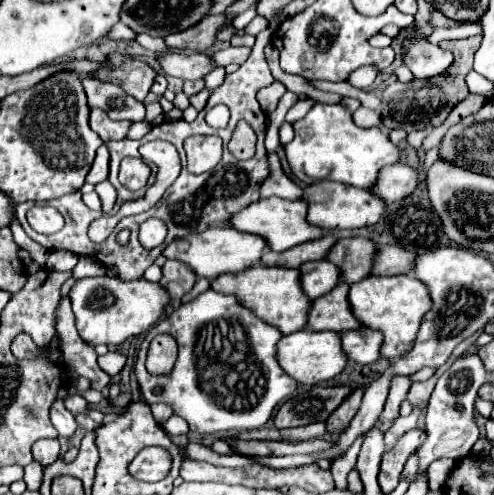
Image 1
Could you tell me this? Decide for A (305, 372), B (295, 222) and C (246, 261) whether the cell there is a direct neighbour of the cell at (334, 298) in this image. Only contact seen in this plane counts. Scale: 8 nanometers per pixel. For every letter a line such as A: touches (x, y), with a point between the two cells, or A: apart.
A: touches (322, 330)
B: apart
C: apart

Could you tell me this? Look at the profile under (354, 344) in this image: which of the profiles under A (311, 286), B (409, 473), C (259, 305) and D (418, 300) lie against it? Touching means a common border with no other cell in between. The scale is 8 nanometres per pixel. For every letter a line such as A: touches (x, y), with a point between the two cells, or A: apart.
A: apart
B: apart
C: apart
D: touches (381, 332)

